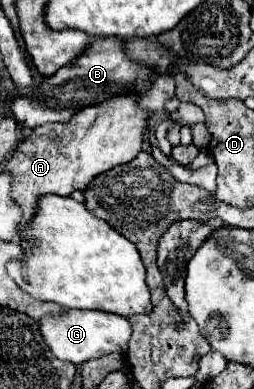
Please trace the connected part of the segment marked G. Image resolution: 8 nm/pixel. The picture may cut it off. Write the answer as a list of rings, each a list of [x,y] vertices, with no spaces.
[[[66,309],[62,315],[44,315],[40,321],[42,337],[46,339],[46,345],[50,351],[64,361],[70,361],[74,365],[80,365],[84,361],[104,357],[108,353],[126,353],[126,343],[132,335],[132,327],[126,317],[104,313],[104,311],[78,311],[78,309]]]

